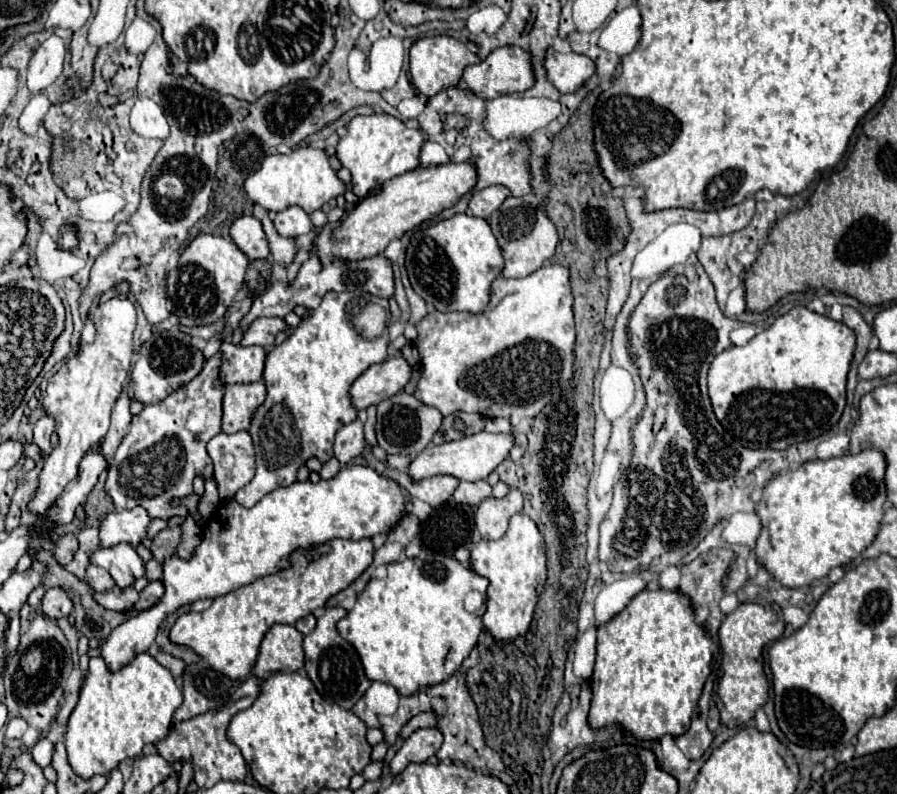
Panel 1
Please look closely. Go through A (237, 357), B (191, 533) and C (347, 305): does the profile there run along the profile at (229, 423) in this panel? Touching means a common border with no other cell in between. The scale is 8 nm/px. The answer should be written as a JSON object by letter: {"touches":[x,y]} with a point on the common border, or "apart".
{"A":{"touches":[243,383]},"B":"apart","C":{"touches":[260,404]}}

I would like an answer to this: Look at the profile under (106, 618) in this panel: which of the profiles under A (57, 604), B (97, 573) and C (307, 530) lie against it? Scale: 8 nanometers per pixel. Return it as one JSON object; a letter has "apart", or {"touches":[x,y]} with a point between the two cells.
{"A":{"touches":[66,593]},"B":{"touches":[88,584]},"C":{"touches":[119,625]}}

